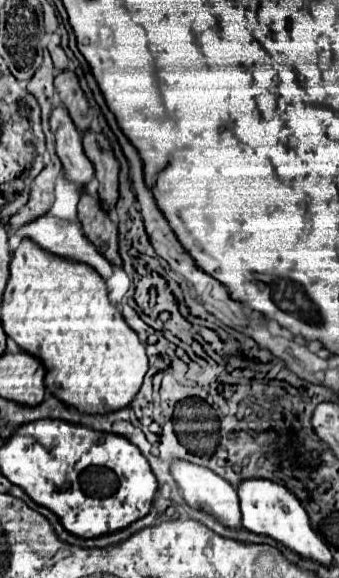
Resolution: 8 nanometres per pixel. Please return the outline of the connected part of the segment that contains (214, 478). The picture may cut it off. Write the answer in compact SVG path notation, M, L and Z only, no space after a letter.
M174 459L170 463L170 473L172 473L174 481L178 483L178 487L182 489L182 497L190 507L204 509L206 513L212 513L220 523L224 523L228 527L242 527L240 511L238 511L238 495L236 495L236 489L226 479L222 479L218 473L214 473L208 467L190 463L186 459Z

